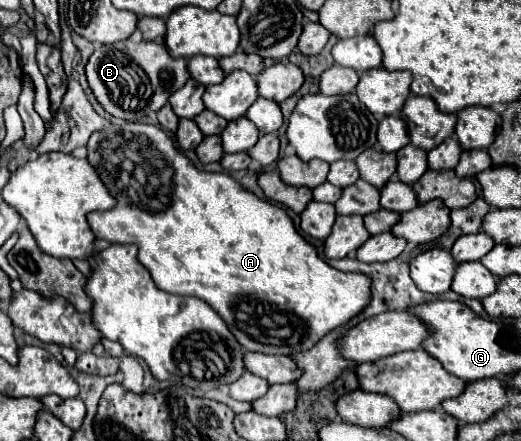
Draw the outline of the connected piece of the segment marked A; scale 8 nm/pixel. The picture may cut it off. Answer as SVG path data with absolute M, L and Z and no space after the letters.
M114 122L108 128L94 132L88 140L88 162L94 166L94 170L98 172L100 180L104 182L104 186L108 188L110 196L114 196L116 206L106 210L106 212L90 212L88 214L88 224L92 228L92 232L96 234L96 238L108 240L110 244L138 244L138 262L150 272L152 280L166 292L170 294L182 294L182 296L196 296L200 300L206 300L214 312L226 322L228 330L236 336L236 340L240 342L240 346L244 350L250 352L262 352L262 354L294 354L294 352L304 352L310 350L324 334L328 334L330 330L346 324L350 318L354 318L370 300L370 278L364 274L348 274L342 270L336 270L332 266L328 266L324 260L320 260L316 248L306 242L298 230L294 228L290 216L286 214L284 208L258 198L254 192L244 190L244 186L234 180L228 174L212 174L212 172L202 172L198 170L188 156L184 156L174 140L160 128L154 124L142 124L142 122Z

